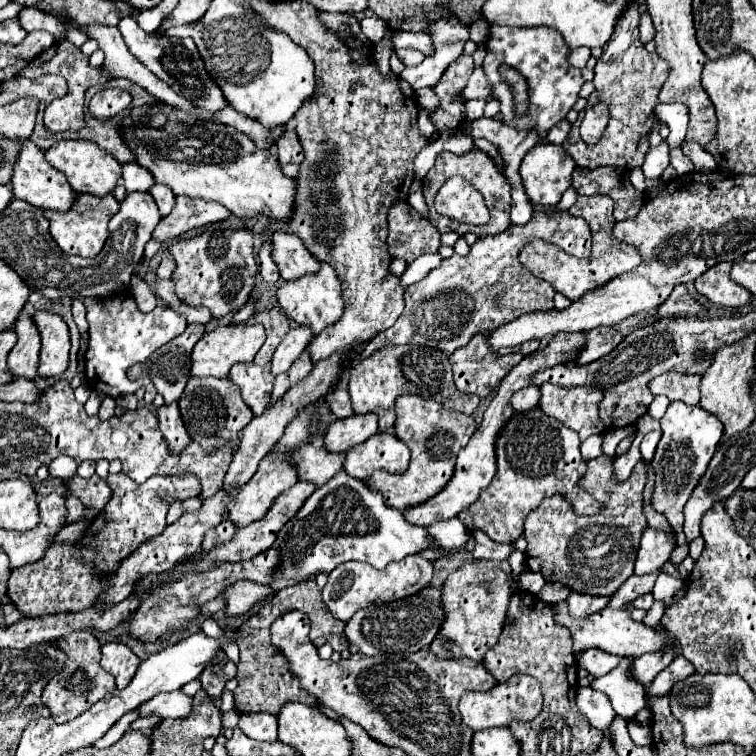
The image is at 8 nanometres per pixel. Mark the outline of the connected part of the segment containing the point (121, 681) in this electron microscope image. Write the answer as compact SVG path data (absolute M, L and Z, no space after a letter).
M104 643L100 665L104 671L114 675L116 687L124 689L132 681L140 665L140 659L124 643Z

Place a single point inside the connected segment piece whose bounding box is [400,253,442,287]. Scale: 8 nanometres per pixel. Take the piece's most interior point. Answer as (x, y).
(421, 266)

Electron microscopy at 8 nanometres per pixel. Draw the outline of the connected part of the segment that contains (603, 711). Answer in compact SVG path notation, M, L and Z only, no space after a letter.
M580 687L576 693L576 705L580 713L590 721L592 727L600 729L604 733L604 739L608 739L614 745L614 735L610 731L610 725L616 717L610 699L602 691L594 691L590 687Z

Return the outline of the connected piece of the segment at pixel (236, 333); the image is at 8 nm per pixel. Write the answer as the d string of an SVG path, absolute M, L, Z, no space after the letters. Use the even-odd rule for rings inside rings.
M218 325L206 331L192 349L192 377L228 377L234 363L250 363L266 339L262 325Z

